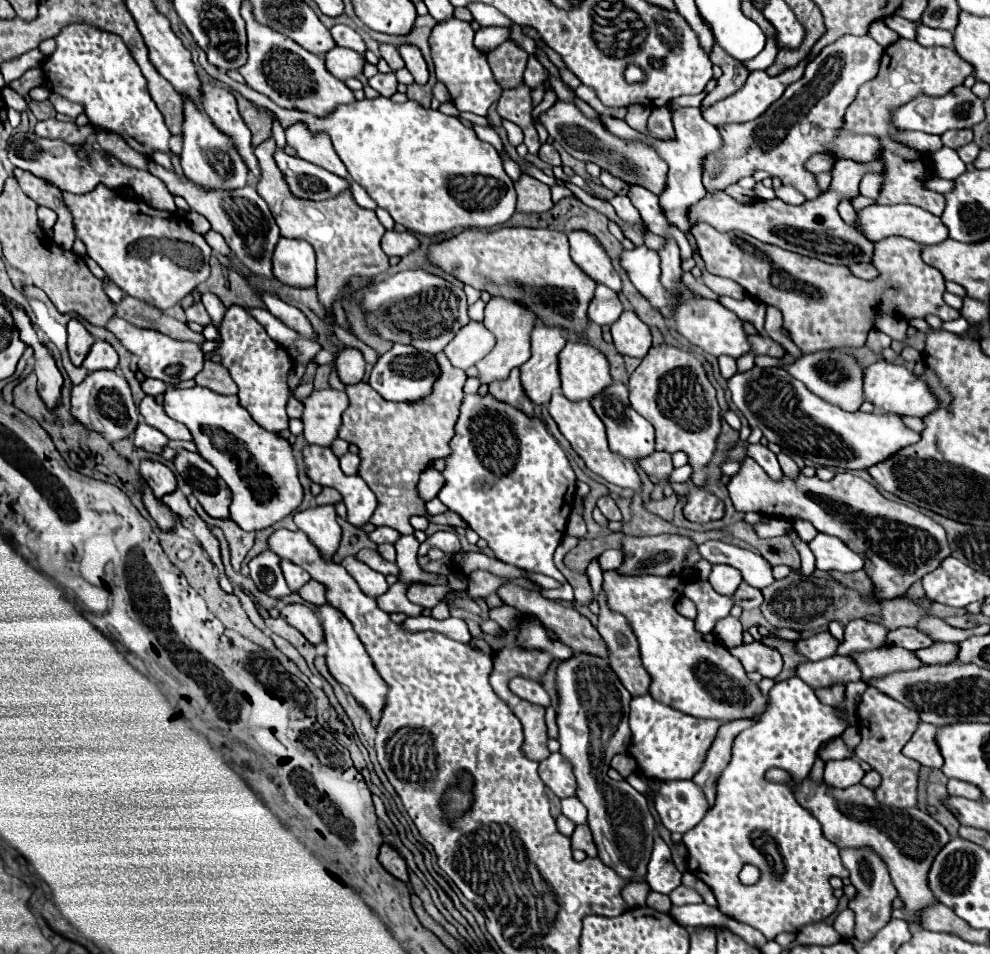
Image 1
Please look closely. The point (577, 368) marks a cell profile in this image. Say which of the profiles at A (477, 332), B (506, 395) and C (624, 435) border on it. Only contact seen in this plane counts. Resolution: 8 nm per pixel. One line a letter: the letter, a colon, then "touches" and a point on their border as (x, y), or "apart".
A: apart
B: apart
C: touches (600, 390)

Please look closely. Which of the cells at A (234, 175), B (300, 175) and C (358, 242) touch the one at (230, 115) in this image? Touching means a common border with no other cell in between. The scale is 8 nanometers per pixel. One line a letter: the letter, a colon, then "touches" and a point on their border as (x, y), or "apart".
A: touches (225, 134)
B: apart
C: touches (257, 162)

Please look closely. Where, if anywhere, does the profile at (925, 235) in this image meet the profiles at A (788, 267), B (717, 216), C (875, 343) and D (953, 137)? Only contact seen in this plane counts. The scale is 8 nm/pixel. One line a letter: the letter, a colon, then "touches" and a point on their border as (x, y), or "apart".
A: touches (900, 236)
B: touches (865, 236)
C: apart
D: apart

